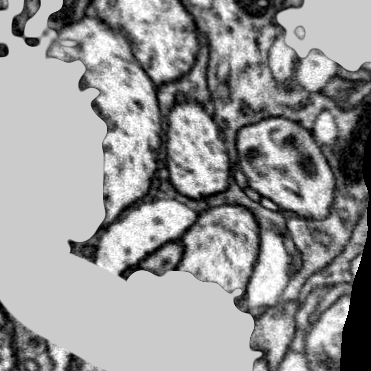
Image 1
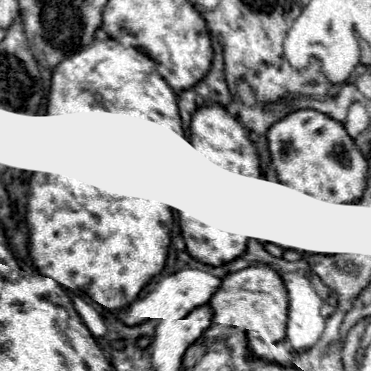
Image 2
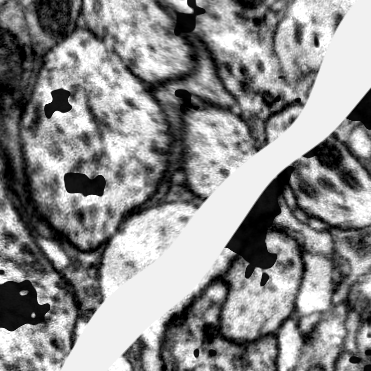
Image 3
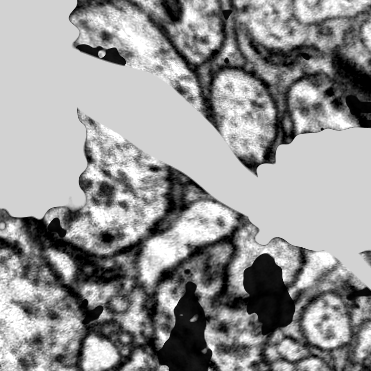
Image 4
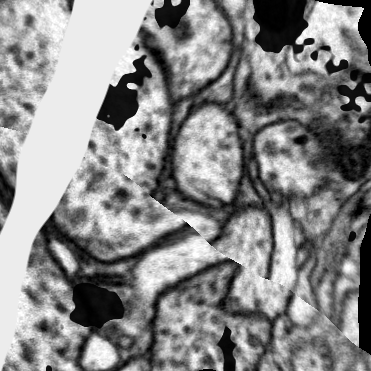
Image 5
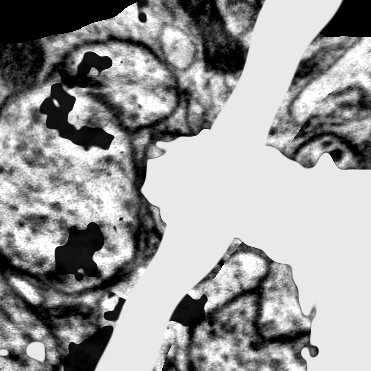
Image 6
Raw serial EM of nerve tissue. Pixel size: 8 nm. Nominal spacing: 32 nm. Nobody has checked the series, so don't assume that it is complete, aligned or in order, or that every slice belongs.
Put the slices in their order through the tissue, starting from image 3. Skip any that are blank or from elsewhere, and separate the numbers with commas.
3, 1, 2, 6, 5, 4

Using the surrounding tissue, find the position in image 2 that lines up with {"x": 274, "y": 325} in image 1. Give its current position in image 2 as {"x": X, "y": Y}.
{"x": 322, "y": 364}

